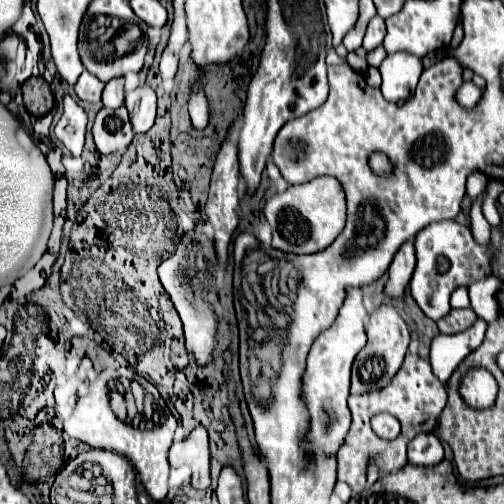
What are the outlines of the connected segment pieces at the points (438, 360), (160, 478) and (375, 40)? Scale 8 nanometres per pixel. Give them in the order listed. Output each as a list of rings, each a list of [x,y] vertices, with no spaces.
[[[477,320],[469,330],[457,332],[457,334],[439,334],[431,342],[431,366],[433,374],[441,380],[441,384],[447,388],[451,374],[457,370],[461,360],[465,360],[467,354],[471,354],[477,346],[481,346],[485,336],[487,324],[483,320]]]
[[[97,378],[91,386],[89,392],[77,400],[77,408],[71,414],[69,420],[65,420],[65,432],[71,438],[77,438],[85,444],[89,444],[91,448],[103,448],[103,450],[113,450],[125,458],[129,458],[133,462],[133,466],[139,472],[139,478],[145,486],[145,490],[149,492],[149,496],[153,500],[163,500],[167,496],[167,478],[169,478],[169,460],[167,460],[167,452],[173,440],[175,428],[177,428],[177,420],[173,418],[170,411],[165,408],[163,399],[159,399],[156,404],[165,411],[165,421],[161,426],[155,426],[151,430],[141,430],[135,428],[123,420],[119,420],[111,406],[109,406],[109,388],[107,388],[107,380],[105,378]]]
[[[375,16],[375,18],[369,22],[369,26],[367,26],[367,32],[365,32],[365,38],[363,38],[363,48],[365,48],[367,52],[371,52],[371,50],[375,50],[377,46],[381,46],[383,38],[385,38],[385,22],[383,22],[379,16]]]

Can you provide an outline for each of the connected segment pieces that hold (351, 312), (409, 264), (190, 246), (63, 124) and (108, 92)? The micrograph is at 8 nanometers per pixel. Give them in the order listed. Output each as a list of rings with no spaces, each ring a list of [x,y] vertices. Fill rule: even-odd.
[[[349,288],[343,306],[339,308],[339,316],[333,322],[333,326],[317,336],[313,342],[313,348],[307,358],[307,372],[303,376],[303,396],[305,404],[311,414],[311,430],[307,434],[307,442],[303,442],[305,450],[321,450],[327,454],[337,452],[341,446],[341,440],[345,440],[345,434],[351,424],[351,414],[347,408],[347,396],[349,396],[349,376],[355,356],[365,348],[367,334],[363,328],[363,322],[367,318],[367,310],[363,306],[365,292],[363,288]]]
[[[409,240],[405,246],[399,248],[399,252],[395,254],[395,258],[387,270],[389,280],[385,284],[385,294],[389,298],[401,300],[405,294],[405,288],[409,286],[409,282],[413,278],[413,270],[415,270],[415,248],[413,248],[413,240]]]
[[[199,220],[193,230],[183,232],[183,236],[177,242],[177,250],[171,258],[165,258],[159,268],[159,282],[163,284],[165,292],[169,294],[181,322],[183,322],[183,334],[185,334],[185,348],[189,356],[195,358],[195,362],[205,368],[213,362],[215,352],[215,340],[217,340],[217,318],[215,318],[215,304],[219,302],[217,292],[217,252],[215,242],[205,234],[205,222]]]
[[[65,96],[63,116],[55,126],[55,136],[65,144],[65,148],[73,156],[81,156],[83,142],[85,142],[85,126],[87,126],[85,110],[71,96]]]
[[[113,78],[111,82],[105,84],[103,90],[103,106],[105,108],[119,108],[125,100],[125,78]]]

